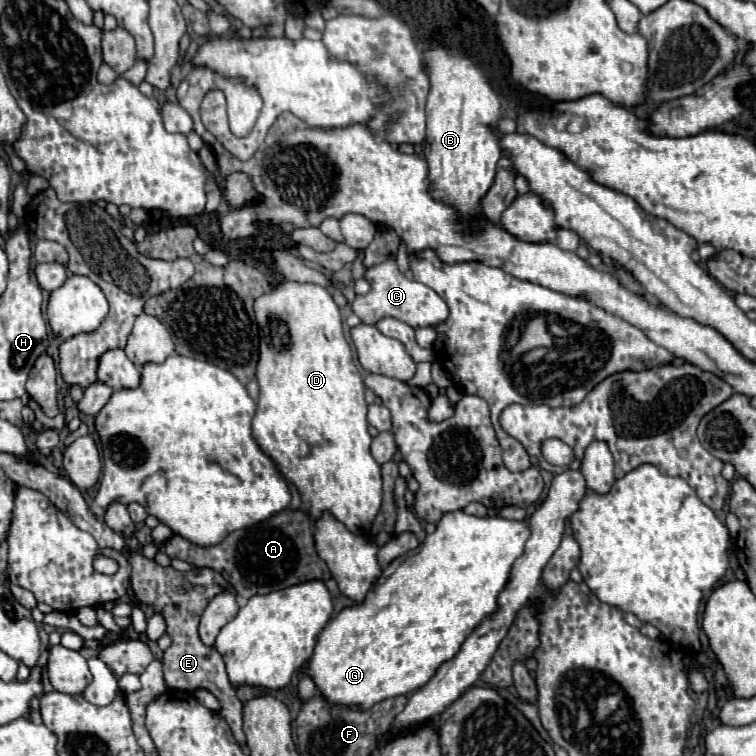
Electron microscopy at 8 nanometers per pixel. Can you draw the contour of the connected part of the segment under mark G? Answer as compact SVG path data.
M465 511L445 513L441 517L441 521L437 523L437 529L431 535L425 537L425 541L421 543L421 549L417 547L417 549L397 557L387 569L383 569L383 575L373 585L373 589L367 593L367 597L361 605L343 609L335 619L331 619L323 627L323 633L319 633L313 657L309 659L309 665L307 665L307 673L313 677L315 685L321 689L323 697L327 697L327 701L335 701L337 705L349 705L351 709L369 709L371 705L375 705L383 699L391 699L391 697L397 697L397 695L411 695L413 691L425 687L429 683L429 679L435 675L435 671L439 669L439 665L449 661L451 657L455 657L459 647L463 645L463 641L481 625L481 621L491 617L499 609L499 593L507 587L511 567L523 555L523 549L525 549L525 543L529 539L529 535L531 535L531 531L529 531L529 525L525 521L511 521L511 519L505 519L505 517L499 517L499 515L475 517L475 515L467 515Z

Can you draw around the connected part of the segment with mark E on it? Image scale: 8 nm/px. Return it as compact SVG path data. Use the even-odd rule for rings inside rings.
M129 551L127 553L129 565L131 565L131 589L137 603L153 607L155 613L161 613L167 623L167 635L171 637L171 647L163 655L163 671L165 671L165 683L171 689L177 691L195 691L199 687L211 691L219 703L219 715L227 721L231 727L235 739L239 745L245 745L243 735L243 703L237 699L235 689L227 681L225 663L221 655L213 647L205 647L197 635L197 625L203 609L207 603L229 589L229 583L223 579L221 573L213 569L191 569L187 573L175 571L171 567L161 567L153 559L147 559L141 553Z

